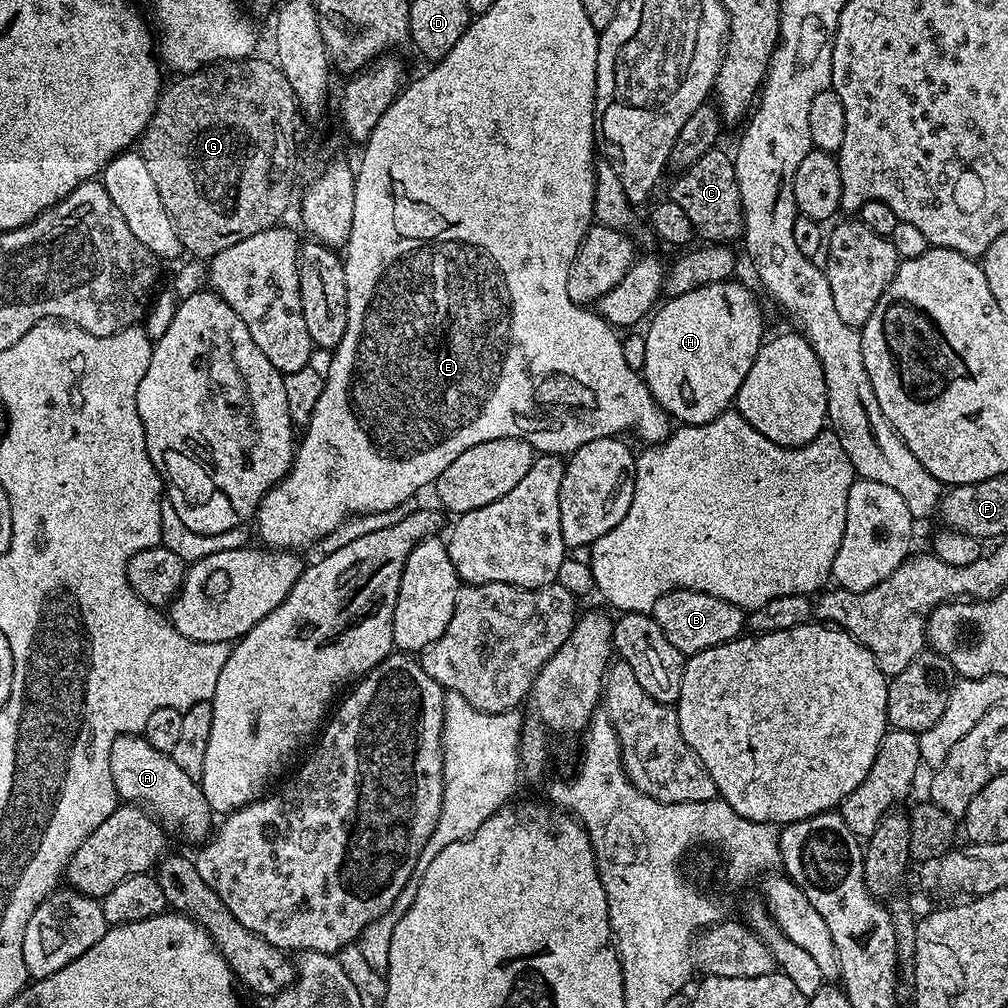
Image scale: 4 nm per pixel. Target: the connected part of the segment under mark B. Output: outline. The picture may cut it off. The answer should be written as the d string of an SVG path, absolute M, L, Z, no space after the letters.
M676 588L658 598L650 615L658 622L662 634L666 634L666 638L670 638L673 646L683 652L685 657L693 656L695 652L702 650L710 650L728 640L737 639L746 626L745 609L734 606L722 598L714 598L705 592L691 592L685 588Z

